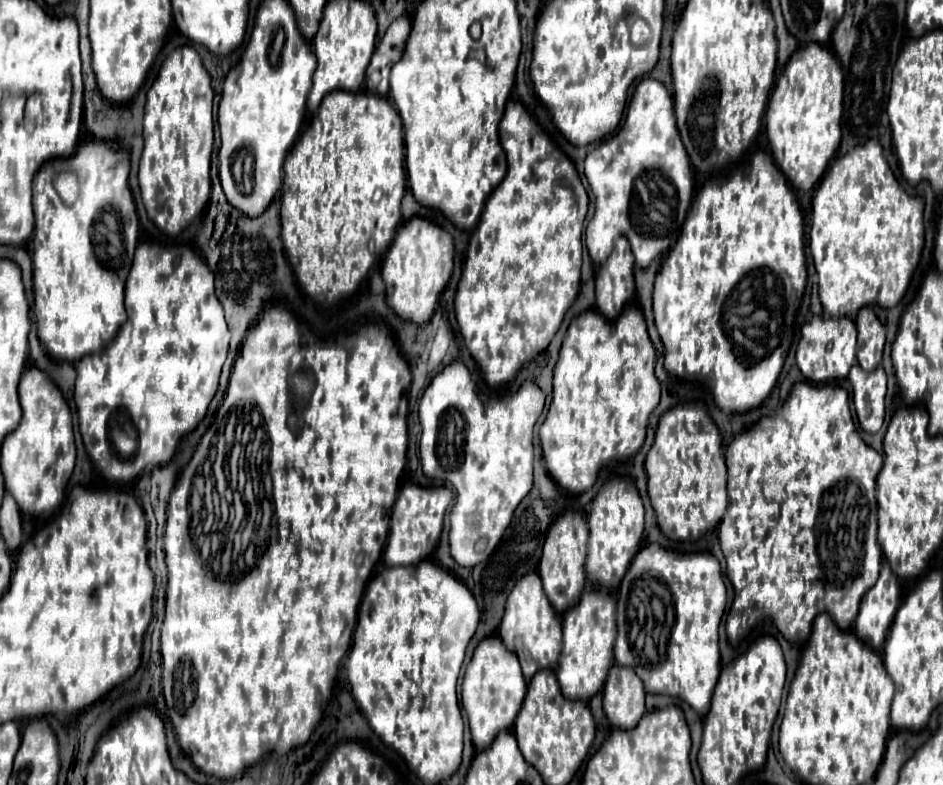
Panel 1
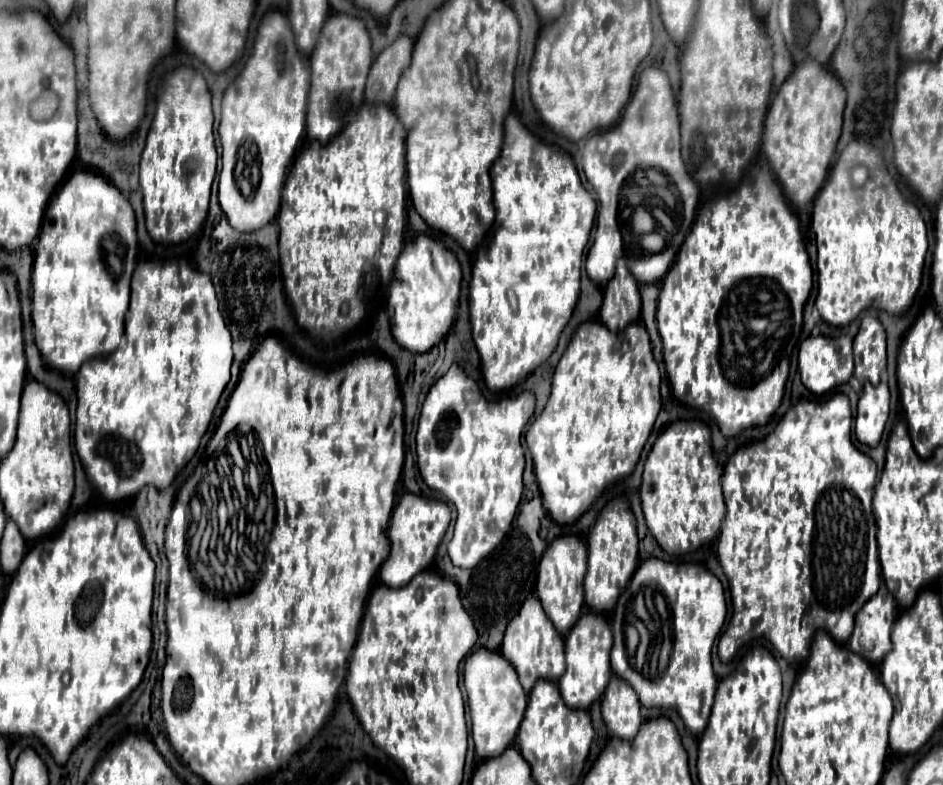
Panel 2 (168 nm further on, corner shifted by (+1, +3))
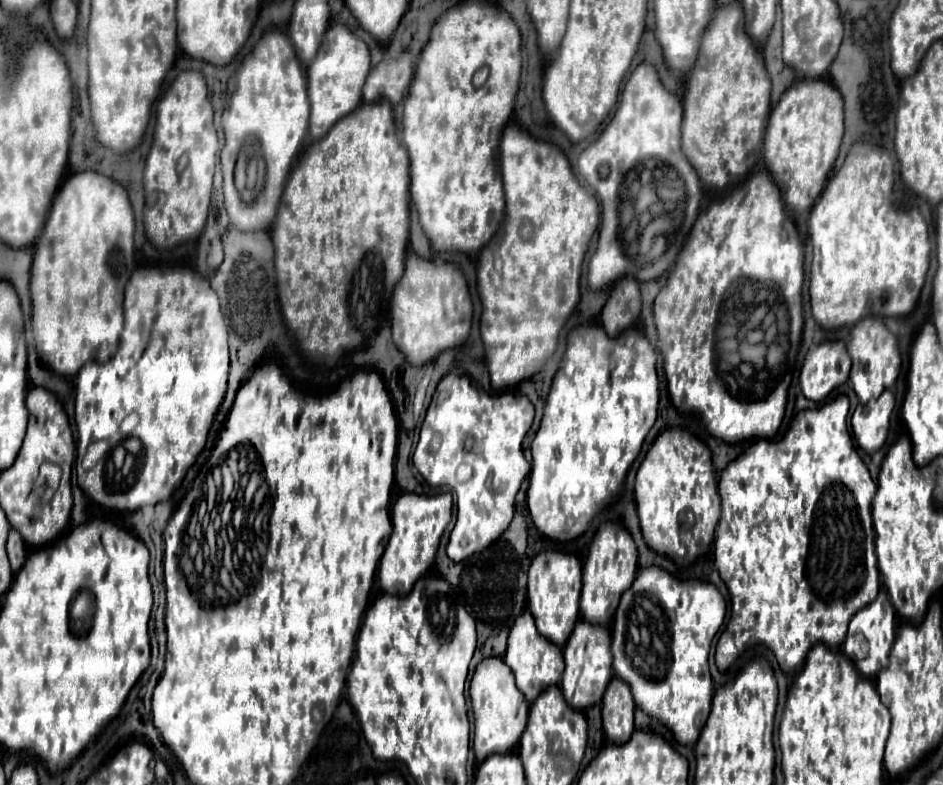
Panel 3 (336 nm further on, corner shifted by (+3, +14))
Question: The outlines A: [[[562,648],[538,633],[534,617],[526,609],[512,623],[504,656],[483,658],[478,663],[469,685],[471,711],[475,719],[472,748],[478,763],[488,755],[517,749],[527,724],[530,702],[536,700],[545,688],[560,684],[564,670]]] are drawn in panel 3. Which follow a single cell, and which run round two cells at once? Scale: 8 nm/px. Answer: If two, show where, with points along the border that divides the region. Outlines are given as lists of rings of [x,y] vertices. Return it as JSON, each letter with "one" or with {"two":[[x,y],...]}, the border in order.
{"A":{"two":[[503,657],[504,662],[512,672],[516,687],[529,702]]}}

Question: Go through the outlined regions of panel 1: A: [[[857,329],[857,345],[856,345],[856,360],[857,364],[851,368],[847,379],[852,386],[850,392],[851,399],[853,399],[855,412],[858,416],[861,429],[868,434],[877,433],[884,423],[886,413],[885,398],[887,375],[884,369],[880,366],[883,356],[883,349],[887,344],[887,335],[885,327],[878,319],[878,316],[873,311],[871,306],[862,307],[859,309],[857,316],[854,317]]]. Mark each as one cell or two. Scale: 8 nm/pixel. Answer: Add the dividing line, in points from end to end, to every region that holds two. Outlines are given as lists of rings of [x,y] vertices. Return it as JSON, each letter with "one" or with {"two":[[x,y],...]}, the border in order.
{"A":{"two":[[857,364],[868,371],[879,366]]}}

